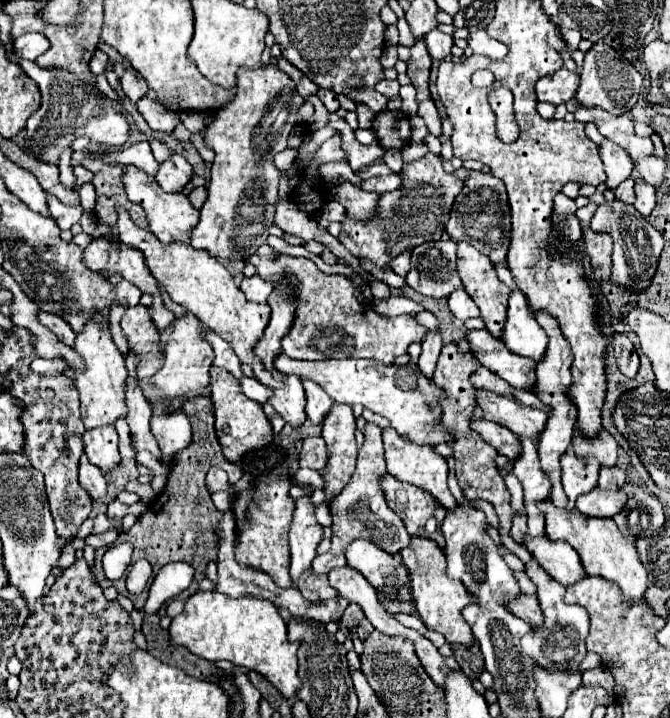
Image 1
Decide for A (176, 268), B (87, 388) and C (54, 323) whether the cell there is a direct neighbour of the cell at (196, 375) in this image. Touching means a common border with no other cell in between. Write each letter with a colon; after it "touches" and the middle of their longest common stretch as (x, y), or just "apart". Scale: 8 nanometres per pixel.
A: touches (197, 318)
B: apart
C: apart

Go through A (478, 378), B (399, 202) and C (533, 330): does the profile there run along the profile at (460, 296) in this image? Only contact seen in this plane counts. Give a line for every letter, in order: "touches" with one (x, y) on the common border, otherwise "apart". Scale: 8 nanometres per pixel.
A: apart
B: apart
C: apart

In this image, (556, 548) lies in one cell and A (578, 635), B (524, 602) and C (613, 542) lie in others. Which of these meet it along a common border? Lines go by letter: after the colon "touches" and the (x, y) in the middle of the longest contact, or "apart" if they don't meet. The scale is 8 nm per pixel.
A: touches (548, 573)
B: apart
C: touches (573, 548)

